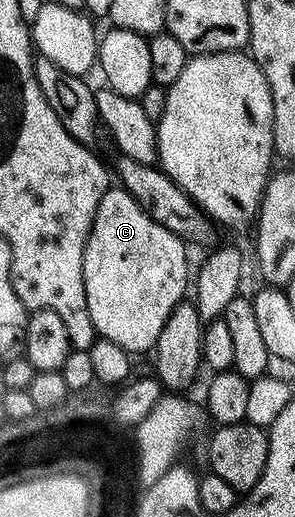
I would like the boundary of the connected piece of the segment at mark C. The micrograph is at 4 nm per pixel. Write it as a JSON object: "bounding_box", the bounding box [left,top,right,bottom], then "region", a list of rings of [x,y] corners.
{"bounding_box":[84,185,190,353],"region":[[[120,185],[109,186],[96,210],[84,250],[86,305],[99,338],[114,341],[114,345],[122,345],[130,353],[151,352],[155,348],[167,318],[185,298],[184,290],[190,287],[188,255],[184,249],[186,243],[152,219],[130,192]]]}

